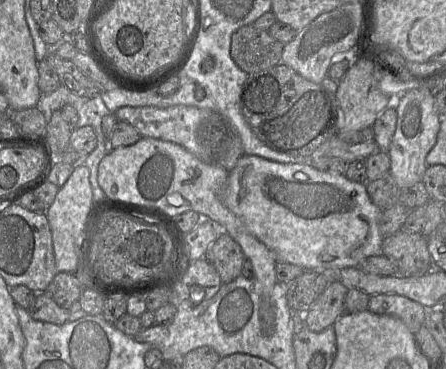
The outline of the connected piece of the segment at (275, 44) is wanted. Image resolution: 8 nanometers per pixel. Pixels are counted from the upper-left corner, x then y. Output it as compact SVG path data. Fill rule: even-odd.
M249 24L232 34L230 55L239 68L250 74L280 64L284 47L268 31Z

